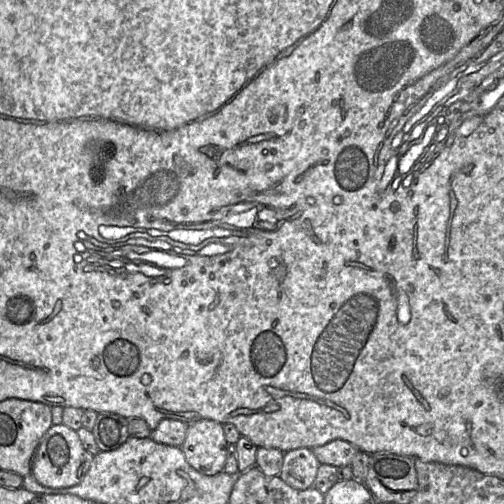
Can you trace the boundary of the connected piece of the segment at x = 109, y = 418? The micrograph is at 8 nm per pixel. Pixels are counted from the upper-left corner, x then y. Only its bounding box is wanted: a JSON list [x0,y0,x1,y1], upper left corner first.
[92,413,129,451]

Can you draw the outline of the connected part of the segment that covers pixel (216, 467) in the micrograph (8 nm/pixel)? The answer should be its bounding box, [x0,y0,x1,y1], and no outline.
[181,419,228,476]

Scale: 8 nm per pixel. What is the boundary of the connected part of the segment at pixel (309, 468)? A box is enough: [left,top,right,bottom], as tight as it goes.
[280,448,320,490]

